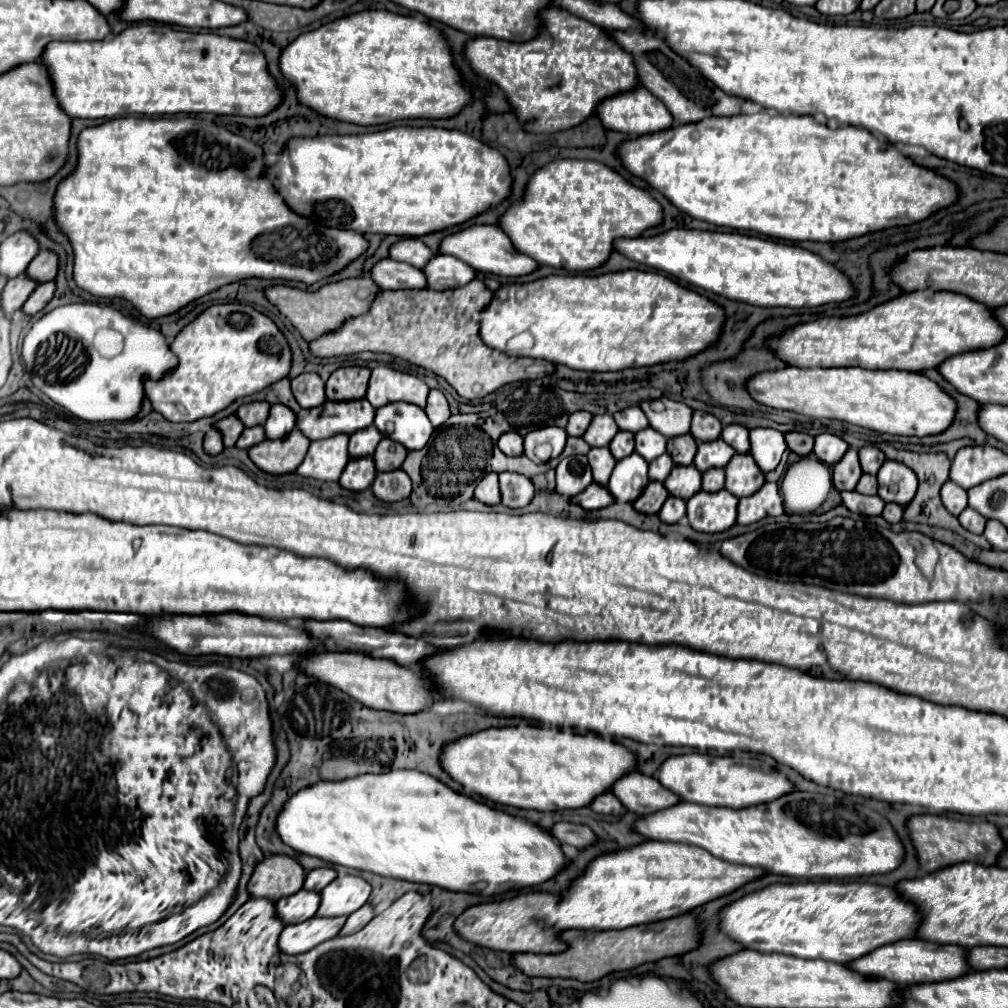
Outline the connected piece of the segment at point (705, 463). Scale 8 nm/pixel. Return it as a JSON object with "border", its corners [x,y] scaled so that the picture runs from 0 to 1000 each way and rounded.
{"border":[[[708,436],[708,438],[698,438],[692,441],[692,449],[688,453],[688,461],[692,467],[700,467],[706,463],[720,463],[720,459],[726,455],[728,445],[718,439],[716,436]]]}

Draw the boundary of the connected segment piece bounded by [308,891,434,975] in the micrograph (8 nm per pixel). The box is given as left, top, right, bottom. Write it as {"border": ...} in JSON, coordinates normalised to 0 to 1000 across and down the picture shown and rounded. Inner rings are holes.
{"border":[[[405,884],[405,886],[401,886],[397,892],[393,892],[383,904],[379,904],[377,908],[373,908],[361,922],[357,922],[357,924],[351,926],[351,928],[331,930],[331,932],[319,936],[319,939],[315,939],[317,943],[312,941],[312,943],[306,945],[306,951],[308,951],[308,955],[312,955],[310,959],[313,961],[315,951],[321,949],[321,947],[327,945],[327,943],[365,941],[365,943],[375,945],[375,947],[379,947],[379,949],[383,949],[383,951],[395,951],[395,961],[397,961],[397,965],[401,967],[403,959],[405,959],[413,949],[417,949],[417,945],[419,945],[419,947],[429,947],[429,945],[431,945],[431,941],[417,930],[417,922],[419,922],[419,918],[421,918],[423,910],[427,908],[429,902],[431,902],[431,896],[429,896],[429,894],[425,894],[423,890],[419,890],[419,888],[413,886],[413,884]]]}

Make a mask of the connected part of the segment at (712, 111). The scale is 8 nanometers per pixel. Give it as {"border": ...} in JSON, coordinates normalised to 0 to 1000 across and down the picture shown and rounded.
{"border":[[[603,31],[603,35],[621,53],[627,55],[629,64],[633,68],[635,82],[661,104],[661,108],[669,116],[669,122],[687,122],[687,120],[694,120],[706,114],[720,116],[720,114],[734,112],[736,98],[720,94],[710,84],[696,78],[694,72],[690,72],[677,57],[673,57],[655,37],[639,35],[637,31],[627,31],[627,33],[625,31]]]}

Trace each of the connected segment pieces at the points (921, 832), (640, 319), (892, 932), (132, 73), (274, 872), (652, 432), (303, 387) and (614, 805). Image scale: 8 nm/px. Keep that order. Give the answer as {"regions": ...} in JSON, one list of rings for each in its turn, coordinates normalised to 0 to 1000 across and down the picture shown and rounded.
{"regions":[[[[905,809],[899,814],[905,838],[909,842],[909,850],[913,856],[915,866],[925,866],[935,860],[952,856],[952,854],[964,854],[974,858],[986,858],[992,844],[996,842],[996,834],[990,826],[990,820],[984,816],[960,816],[931,809]]],[[[633,267],[609,269],[609,271],[591,273],[591,275],[585,275],[585,273],[546,273],[546,275],[538,275],[538,277],[532,277],[532,279],[526,279],[526,281],[500,281],[500,283],[496,283],[496,287],[490,289],[490,295],[488,295],[486,303],[480,305],[480,309],[476,311],[476,318],[474,318],[476,334],[488,346],[502,348],[504,336],[508,336],[510,332],[514,332],[518,328],[524,328],[530,334],[530,342],[522,350],[518,350],[520,354],[542,356],[542,358],[548,358],[548,360],[562,362],[565,366],[579,366],[579,368],[615,368],[615,366],[621,366],[621,364],[637,364],[637,362],[651,362],[651,360],[659,360],[659,358],[681,356],[681,354],[700,346],[702,342],[706,342],[712,336],[712,332],[714,332],[716,320],[718,320],[718,309],[710,301],[706,301],[702,295],[692,293],[692,291],[677,285],[677,283],[669,281],[667,277],[655,273],[655,271],[633,269]]],[[[800,874],[793,876],[766,876],[754,884],[740,886],[738,890],[718,898],[712,904],[712,920],[726,934],[740,941],[754,945],[782,945],[798,951],[817,951],[827,955],[843,955],[873,938],[893,932],[905,932],[911,918],[911,904],[899,892],[893,892],[885,880],[875,880],[857,874]]],[[[131,25],[101,41],[63,43],[52,41],[38,59],[48,70],[54,96],[69,116],[113,118],[125,114],[173,114],[173,112],[214,112],[258,116],[278,102],[278,88],[264,68],[260,51],[240,39],[214,33],[177,31],[169,25]]],[[[268,848],[254,858],[246,874],[246,886],[254,892],[276,894],[278,890],[296,886],[300,882],[302,870],[304,866],[296,854],[284,848]]],[[[643,424],[631,430],[631,449],[635,449],[641,457],[655,453],[661,447],[661,434],[651,426]]],[[[300,370],[290,376],[290,390],[298,404],[308,406],[313,402],[319,402],[323,398],[321,392],[321,378],[315,370]]],[[[603,785],[603,787],[595,787],[593,791],[589,791],[587,797],[585,797],[585,803],[591,805],[591,807],[597,807],[597,809],[613,809],[619,801],[617,801],[617,797]]]]}

